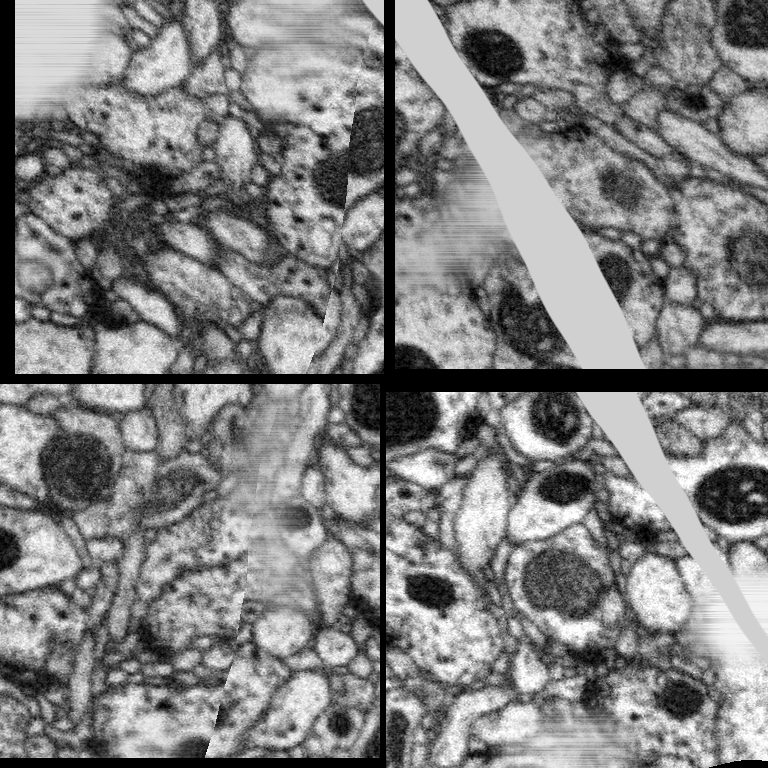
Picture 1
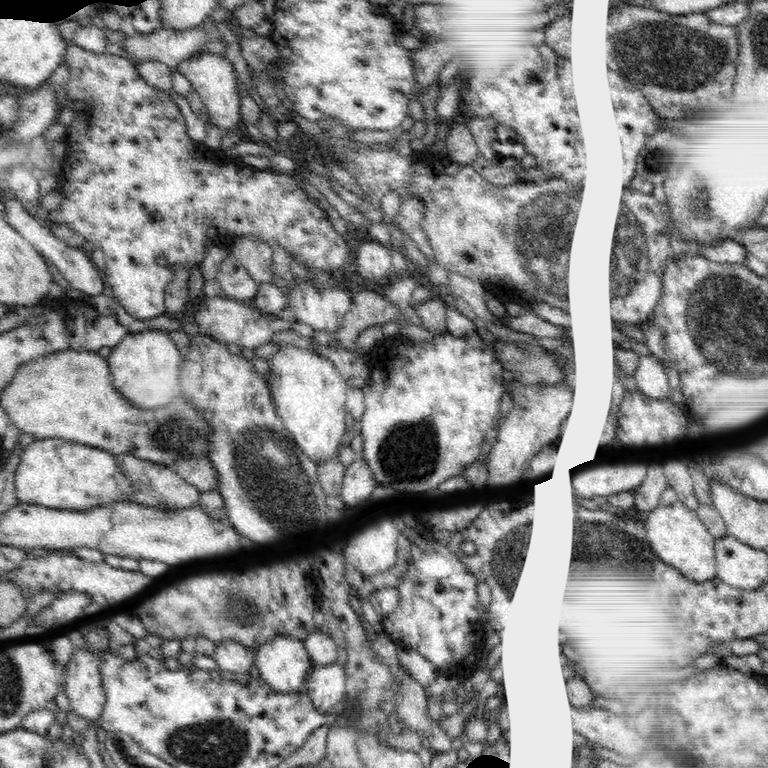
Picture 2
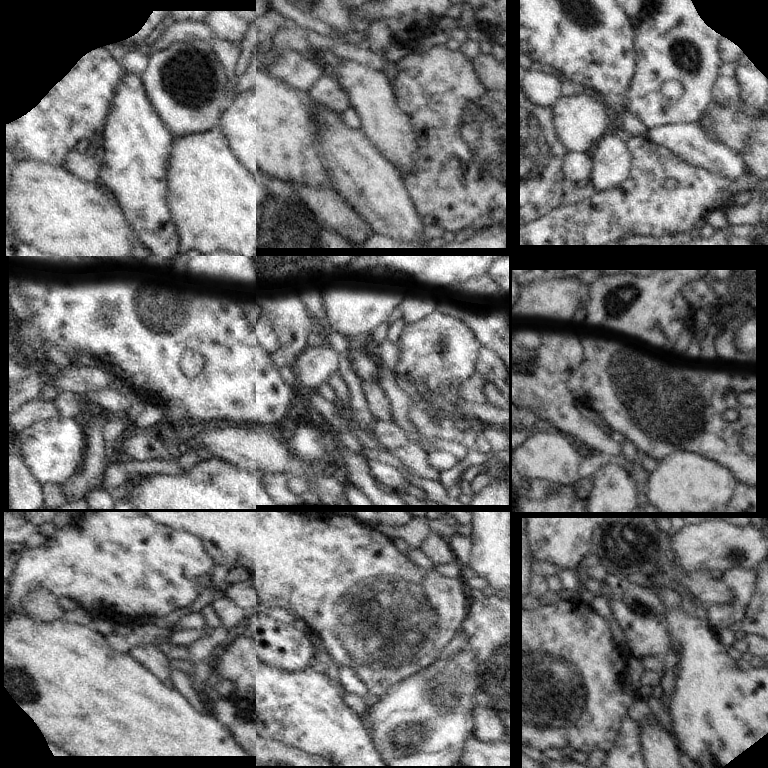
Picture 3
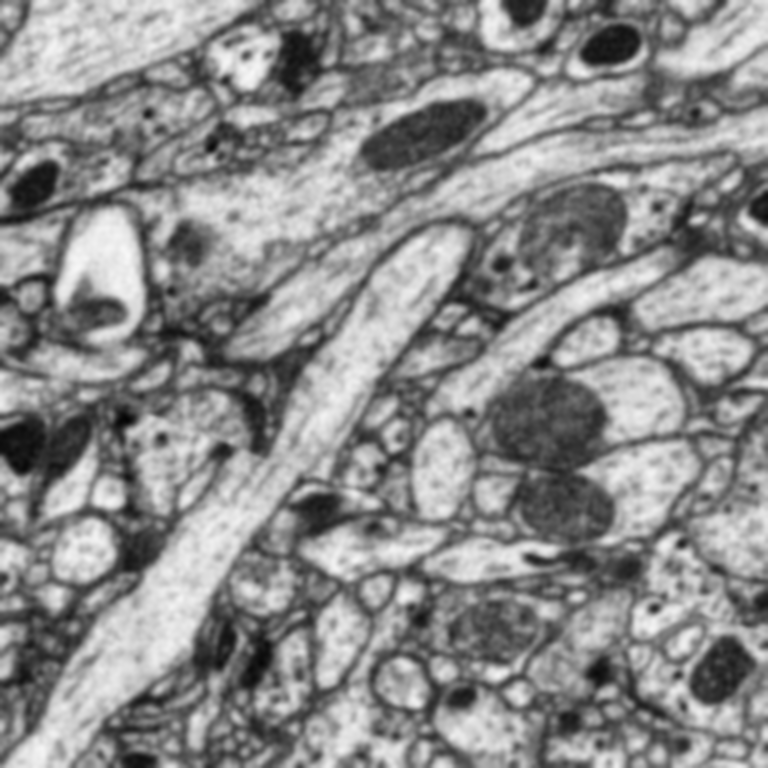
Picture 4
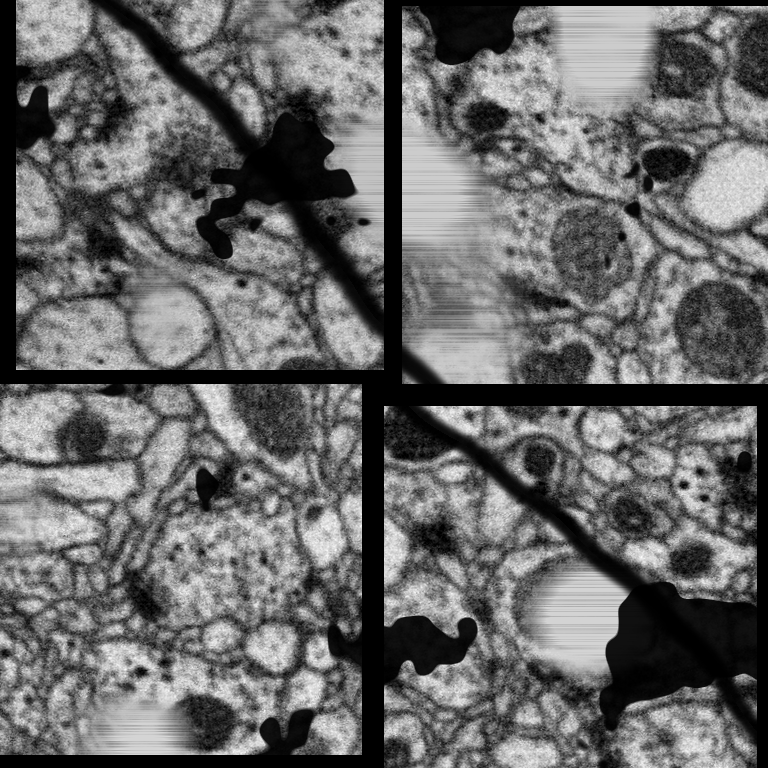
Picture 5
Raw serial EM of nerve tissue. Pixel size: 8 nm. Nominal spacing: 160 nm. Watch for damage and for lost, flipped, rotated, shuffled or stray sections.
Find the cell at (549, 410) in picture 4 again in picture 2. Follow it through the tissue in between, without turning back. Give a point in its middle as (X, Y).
(71, 396)

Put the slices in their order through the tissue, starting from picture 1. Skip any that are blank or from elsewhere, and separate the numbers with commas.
1, 5, 2, 3, 4

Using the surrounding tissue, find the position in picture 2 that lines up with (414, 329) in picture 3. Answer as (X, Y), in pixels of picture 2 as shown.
(380, 448)

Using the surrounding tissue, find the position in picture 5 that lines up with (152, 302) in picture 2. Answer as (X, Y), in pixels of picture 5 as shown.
(196, 252)

